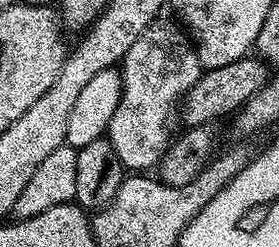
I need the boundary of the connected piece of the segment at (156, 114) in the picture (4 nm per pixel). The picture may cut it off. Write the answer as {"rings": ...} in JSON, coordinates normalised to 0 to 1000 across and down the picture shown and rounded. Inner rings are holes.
{"rings":[[[559,81],[534,113],[520,113],[520,130],[505,130],[505,146],[477,162],[477,194],[462,194],[434,255],[441,368],[434,405],[419,405],[419,453],[405,453],[405,486],[391,486],[376,551],[405,583],[405,615],[419,615],[444,692],[455,696],[541,696],[566,676],[584,619],[609,599],[620,547],[631,538],[627,494],[634,510],[656,385],[677,372],[677,356],[692,356],[692,340],[706,340],[720,296],[710,211],[699,206],[659,109],[627,81],[584,85]]]}

